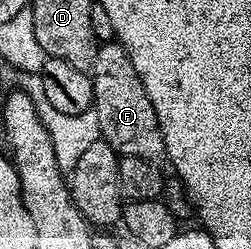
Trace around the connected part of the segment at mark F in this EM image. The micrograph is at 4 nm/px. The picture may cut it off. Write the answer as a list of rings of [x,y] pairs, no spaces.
[[[115,41],[99,44],[90,74],[92,107],[98,115],[100,138],[108,142],[121,156],[133,155],[159,164],[165,154],[158,113],[154,113],[154,105],[150,97],[146,97],[142,77],[138,77],[138,69],[134,69],[134,61],[130,61],[124,46]]]

